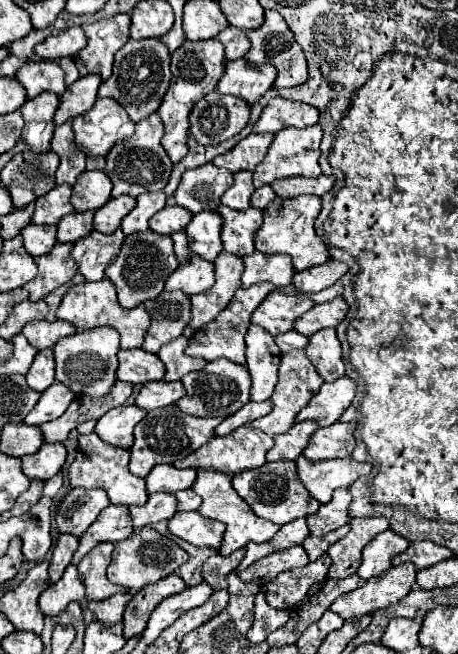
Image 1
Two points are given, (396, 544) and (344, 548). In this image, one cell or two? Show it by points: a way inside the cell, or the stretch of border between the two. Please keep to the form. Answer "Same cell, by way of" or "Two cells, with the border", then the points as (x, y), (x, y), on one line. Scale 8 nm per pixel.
Two cells, with the border (357, 574), (362, 561), (363, 549), (373, 540), (373, 537), (390, 528)

